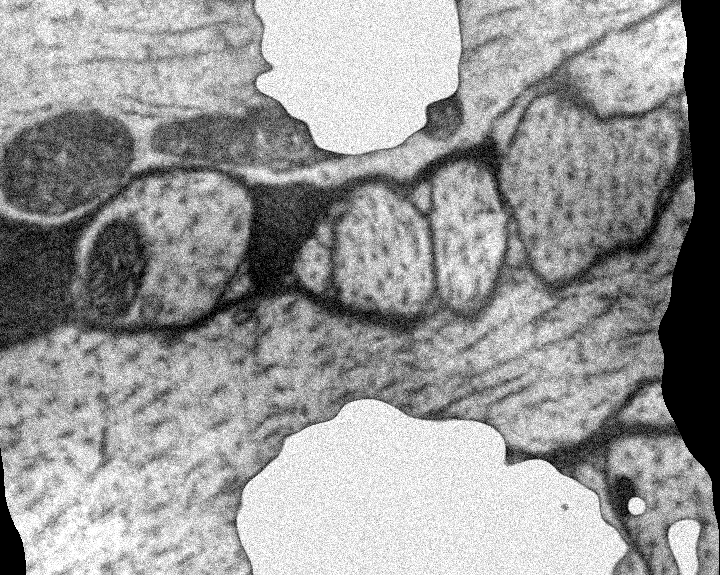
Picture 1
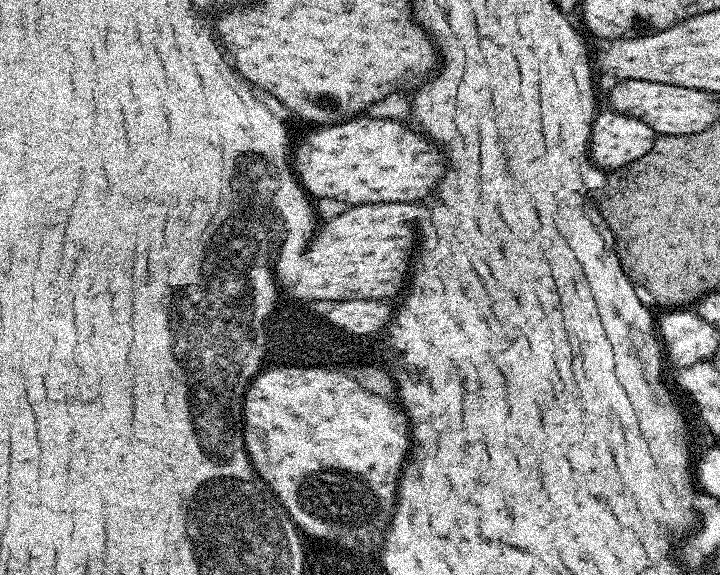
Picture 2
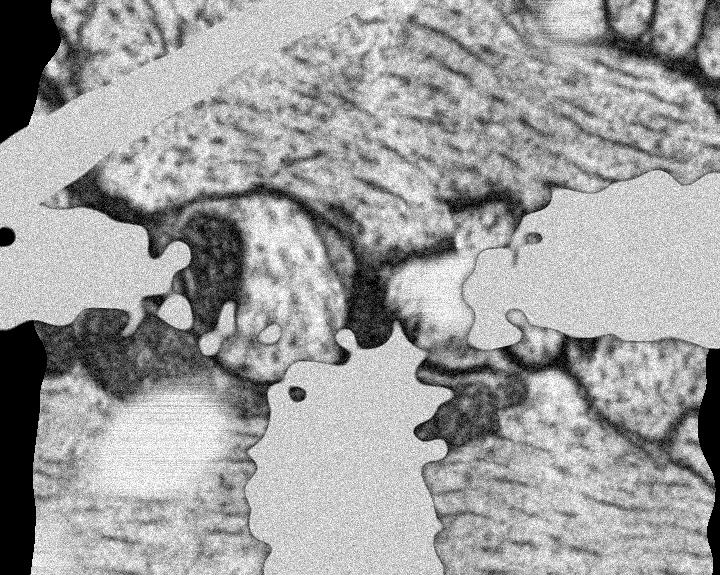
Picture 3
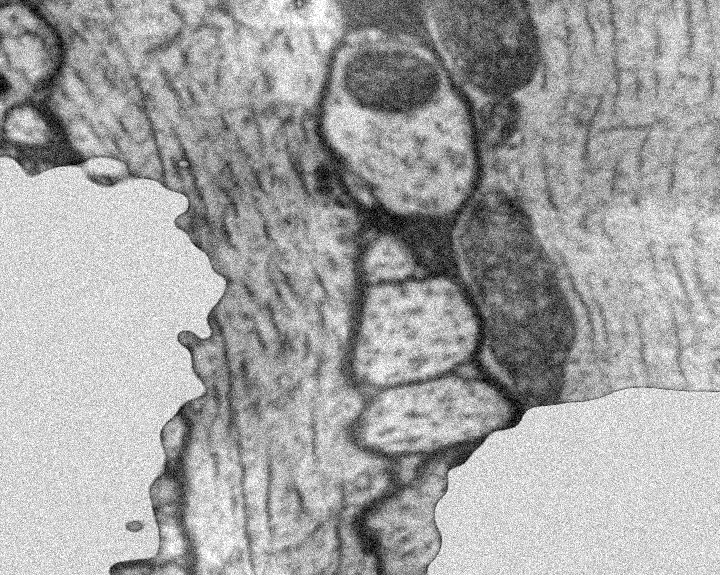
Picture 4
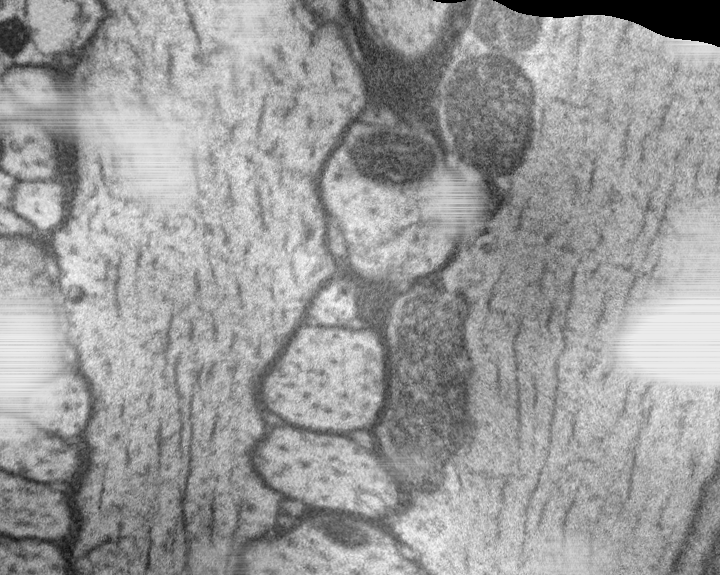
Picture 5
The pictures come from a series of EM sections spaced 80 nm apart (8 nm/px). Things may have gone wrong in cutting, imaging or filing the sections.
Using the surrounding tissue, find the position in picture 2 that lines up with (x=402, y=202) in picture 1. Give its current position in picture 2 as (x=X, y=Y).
(x=339, y=227)

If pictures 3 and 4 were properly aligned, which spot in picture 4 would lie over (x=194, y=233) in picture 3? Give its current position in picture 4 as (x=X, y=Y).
(x=361, y=56)

